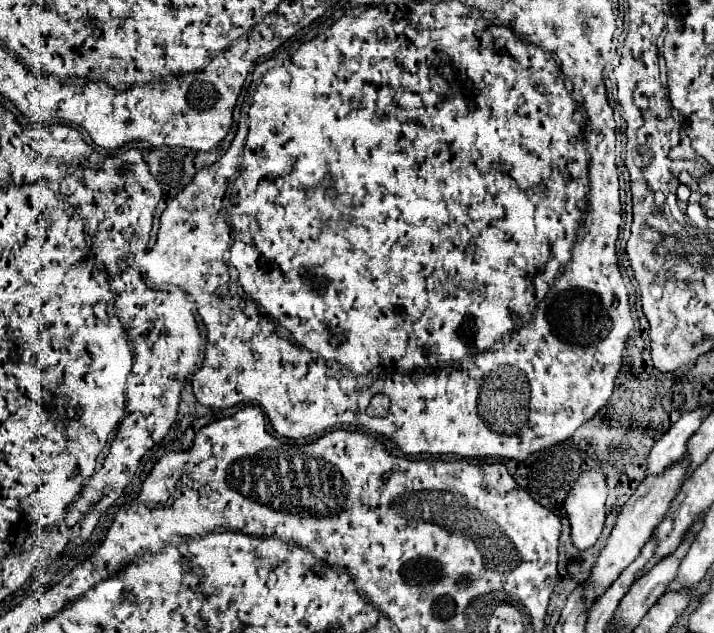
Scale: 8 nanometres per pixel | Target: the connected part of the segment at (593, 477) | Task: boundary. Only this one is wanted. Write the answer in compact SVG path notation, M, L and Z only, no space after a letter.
M596 466L572 482L564 508L570 520L572 544L578 550L588 550L596 544L606 520L606 496L606 478Z

